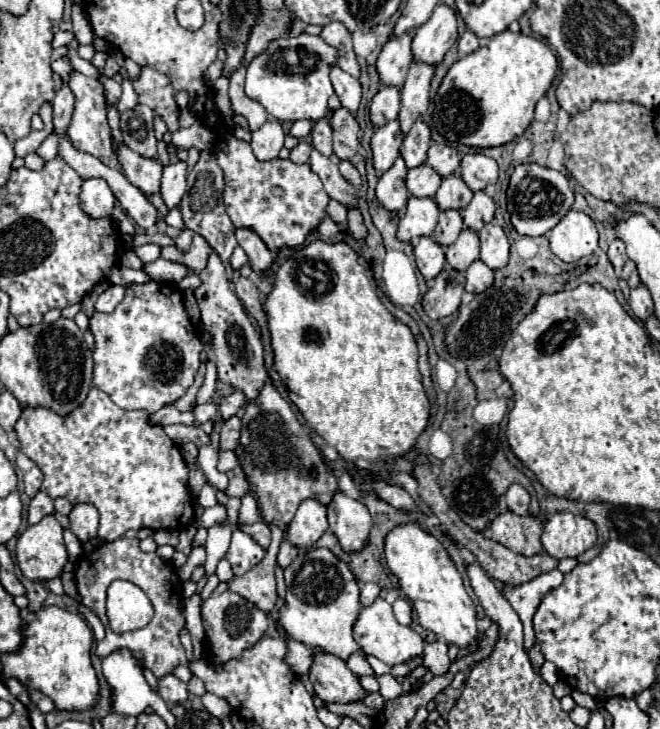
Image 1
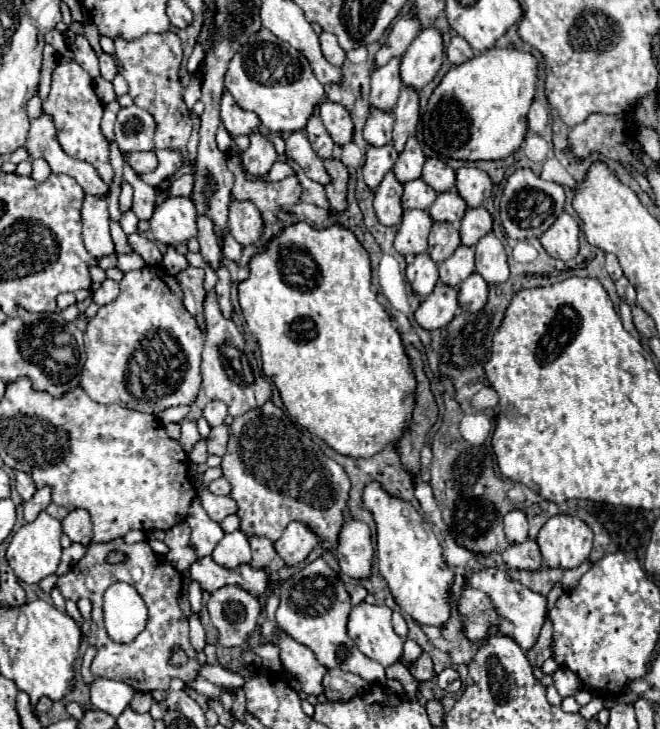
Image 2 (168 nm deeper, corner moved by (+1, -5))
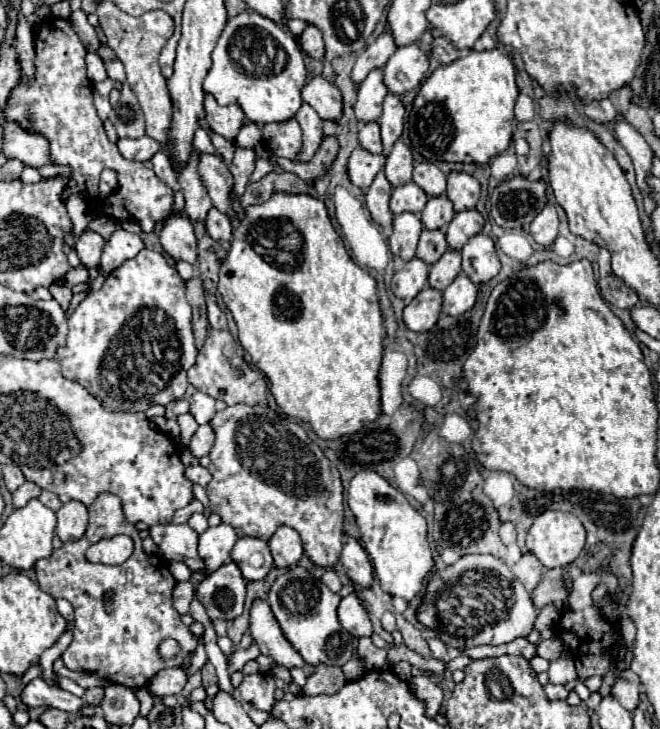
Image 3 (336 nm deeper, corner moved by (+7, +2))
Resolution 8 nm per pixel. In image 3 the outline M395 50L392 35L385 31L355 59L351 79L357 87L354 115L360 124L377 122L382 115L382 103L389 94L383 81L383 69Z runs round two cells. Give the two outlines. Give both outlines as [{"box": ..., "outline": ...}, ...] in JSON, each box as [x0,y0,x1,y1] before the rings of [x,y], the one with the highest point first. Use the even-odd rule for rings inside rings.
[{"box":[351,31,397,87],"outline":[[[385,31],[378,36],[373,44],[369,44],[365,49],[357,55],[353,70],[351,73],[351,79],[356,87],[368,77],[370,71],[377,68],[384,69],[384,65],[388,62],[388,59],[397,50],[394,44],[394,39],[389,32]]]},{"box":[354,68,389,124],"outline":[[[377,68],[370,71],[368,77],[357,87],[354,115],[360,124],[377,122],[382,115],[382,103],[389,94],[383,80],[383,69]]]}]

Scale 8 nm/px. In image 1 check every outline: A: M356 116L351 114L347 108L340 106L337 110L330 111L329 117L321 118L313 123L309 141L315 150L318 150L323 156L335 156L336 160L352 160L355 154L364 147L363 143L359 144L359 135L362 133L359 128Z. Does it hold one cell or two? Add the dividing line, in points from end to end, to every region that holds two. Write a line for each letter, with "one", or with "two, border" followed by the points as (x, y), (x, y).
A: two, border (329, 117), (331, 136), (334, 155)

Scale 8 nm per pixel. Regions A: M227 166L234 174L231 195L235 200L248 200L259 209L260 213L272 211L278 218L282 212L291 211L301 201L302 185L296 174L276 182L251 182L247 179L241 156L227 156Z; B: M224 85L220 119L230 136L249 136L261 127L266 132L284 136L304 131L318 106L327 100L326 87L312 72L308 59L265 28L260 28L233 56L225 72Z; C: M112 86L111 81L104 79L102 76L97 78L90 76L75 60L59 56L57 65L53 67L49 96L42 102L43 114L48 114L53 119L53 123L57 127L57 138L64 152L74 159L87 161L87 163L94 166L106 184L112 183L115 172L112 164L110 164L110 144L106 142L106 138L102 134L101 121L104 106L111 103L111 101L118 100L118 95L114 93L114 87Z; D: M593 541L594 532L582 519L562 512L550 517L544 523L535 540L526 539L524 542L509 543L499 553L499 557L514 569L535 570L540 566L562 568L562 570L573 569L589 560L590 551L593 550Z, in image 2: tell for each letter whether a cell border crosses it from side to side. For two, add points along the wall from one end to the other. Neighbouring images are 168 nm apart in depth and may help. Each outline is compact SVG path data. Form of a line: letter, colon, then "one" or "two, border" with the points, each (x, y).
A: one
B: two, border (225, 92), (227, 91), (243, 108), (251, 110), (259, 119), (261, 126)
C: two, border (93, 78), (94, 92), (103, 106)
D: two, border (535, 540), (539, 553), (543, 565)

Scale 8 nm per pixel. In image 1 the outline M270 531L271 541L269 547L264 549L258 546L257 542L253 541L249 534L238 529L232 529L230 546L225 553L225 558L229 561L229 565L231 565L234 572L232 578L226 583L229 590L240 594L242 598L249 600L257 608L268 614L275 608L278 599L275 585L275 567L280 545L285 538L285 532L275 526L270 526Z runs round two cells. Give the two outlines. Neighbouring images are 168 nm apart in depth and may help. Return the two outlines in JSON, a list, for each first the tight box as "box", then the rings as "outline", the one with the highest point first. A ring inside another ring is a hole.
[{"box":[226,526,285,614],"outline":[[[270,526],[270,531],[271,541],[261,562],[243,575],[233,575],[226,583],[231,592],[240,594],[268,614],[275,608],[278,599],[275,567],[280,545],[285,538],[285,532],[275,526]]]},{"box":[225,529,266,575],"outline":[[[232,529],[230,546],[225,553],[225,558],[234,575],[243,575],[253,566],[256,566],[265,556],[266,549],[258,546],[249,534],[238,529]]]}]

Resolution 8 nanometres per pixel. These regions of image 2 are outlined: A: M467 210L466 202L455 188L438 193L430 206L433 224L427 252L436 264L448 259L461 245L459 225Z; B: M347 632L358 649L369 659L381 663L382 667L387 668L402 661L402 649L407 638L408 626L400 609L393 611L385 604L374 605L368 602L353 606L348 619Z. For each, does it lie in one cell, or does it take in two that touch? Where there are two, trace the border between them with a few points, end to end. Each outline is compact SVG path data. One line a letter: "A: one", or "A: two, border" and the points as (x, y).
A: two, border (433, 222), (451, 222), (458, 228)
B: two, border (394, 611), (391, 624), (393, 629), (404, 638)

